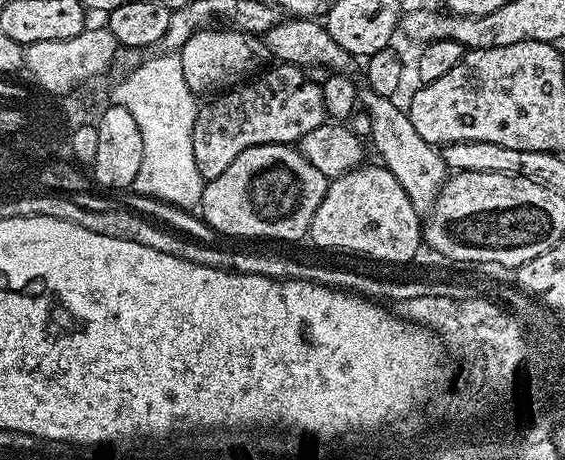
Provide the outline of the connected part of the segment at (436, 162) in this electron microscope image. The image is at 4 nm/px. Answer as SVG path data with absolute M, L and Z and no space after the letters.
M366 88L360 92L359 101L362 108L371 115L372 135L369 141L372 150L374 147L382 165L398 179L415 211L420 214L428 212L449 176L448 165L442 159L440 150L419 135L419 131L412 126L408 113L400 111L390 97L381 96L371 88Z

